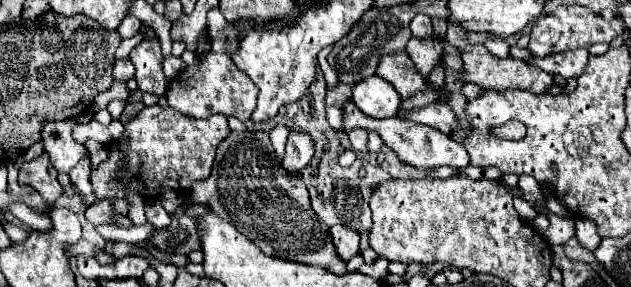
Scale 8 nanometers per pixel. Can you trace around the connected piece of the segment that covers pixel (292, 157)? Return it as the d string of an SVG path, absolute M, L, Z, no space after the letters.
M291 132L289 140L287 140L287 150L285 150L285 158L283 158L283 168L287 172L299 172L307 166L307 162L311 162L315 148L313 148L313 140L309 138L309 134L305 132Z

